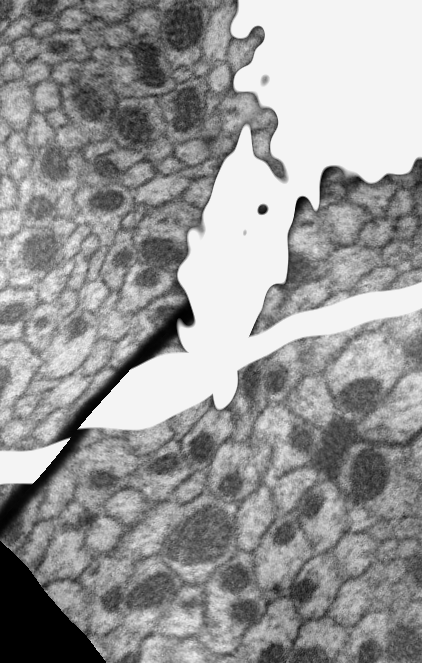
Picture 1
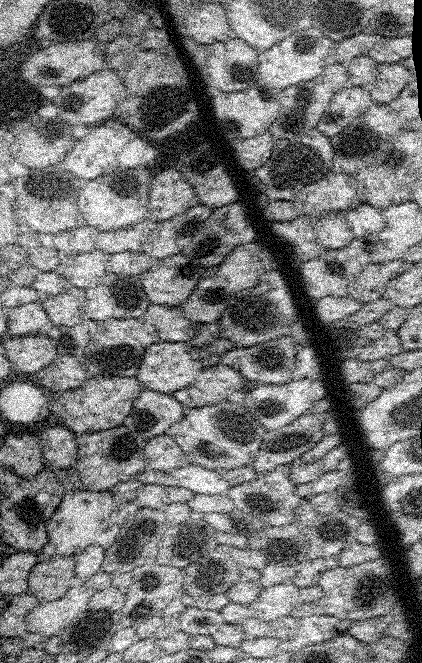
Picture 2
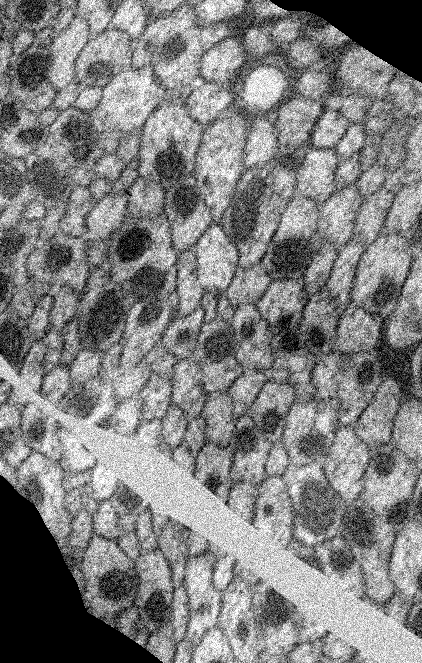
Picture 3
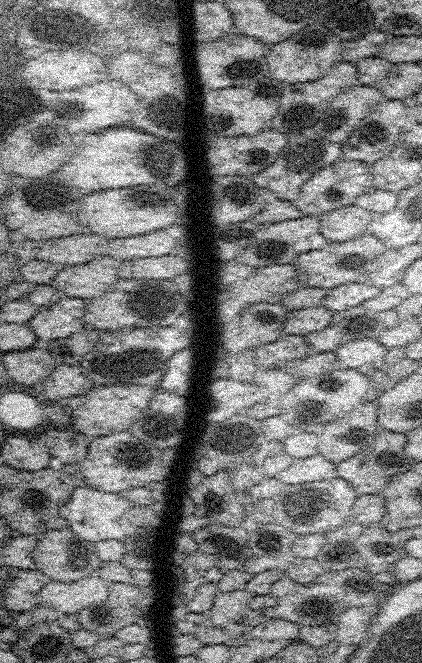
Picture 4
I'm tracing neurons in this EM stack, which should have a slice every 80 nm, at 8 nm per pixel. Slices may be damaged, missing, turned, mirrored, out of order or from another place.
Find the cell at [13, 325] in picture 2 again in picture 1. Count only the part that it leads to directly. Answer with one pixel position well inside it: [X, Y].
[372, 193]

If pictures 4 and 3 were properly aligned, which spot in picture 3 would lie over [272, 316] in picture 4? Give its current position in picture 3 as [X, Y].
[190, 406]

